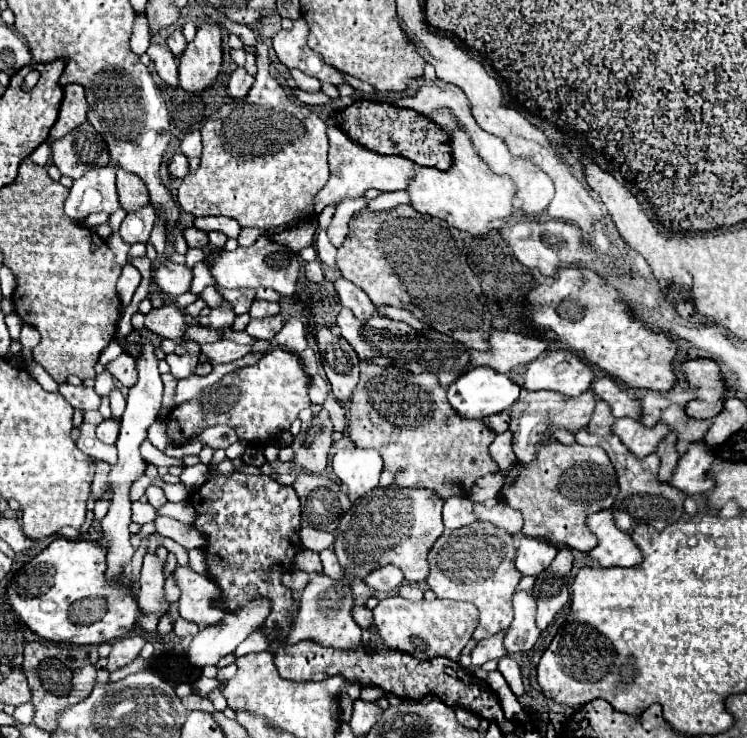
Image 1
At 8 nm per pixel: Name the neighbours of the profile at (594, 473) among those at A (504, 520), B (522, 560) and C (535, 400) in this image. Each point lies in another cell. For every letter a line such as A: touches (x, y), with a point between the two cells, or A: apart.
A: touches (518, 510)
B: touches (542, 540)
C: touches (536, 453)

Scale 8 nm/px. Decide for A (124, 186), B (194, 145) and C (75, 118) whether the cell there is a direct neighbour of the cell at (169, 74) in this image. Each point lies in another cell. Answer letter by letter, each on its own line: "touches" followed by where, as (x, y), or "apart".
A: apart
B: apart
C: apart

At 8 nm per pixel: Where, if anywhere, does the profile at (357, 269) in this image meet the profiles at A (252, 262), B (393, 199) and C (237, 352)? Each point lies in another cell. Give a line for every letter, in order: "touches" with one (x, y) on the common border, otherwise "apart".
A: apart
B: touches (387, 208)
C: apart

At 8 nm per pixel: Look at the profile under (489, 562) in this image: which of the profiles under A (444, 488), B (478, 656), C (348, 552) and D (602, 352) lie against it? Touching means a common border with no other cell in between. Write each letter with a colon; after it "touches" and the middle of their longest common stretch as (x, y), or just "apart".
A: apart
B: touches (490, 636)
C: touches (426, 557)
D: apart

